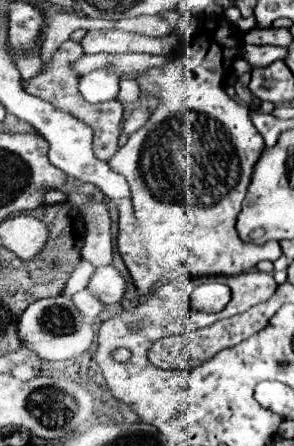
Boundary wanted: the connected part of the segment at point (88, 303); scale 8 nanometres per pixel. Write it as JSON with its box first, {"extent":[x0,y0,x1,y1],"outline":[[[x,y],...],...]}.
{"extent":[73,290,103,318],"outline":[[[85,290],[79,292],[79,294],[75,294],[73,296],[73,302],[75,302],[75,306],[81,312],[85,312],[85,316],[91,316],[91,318],[95,318],[103,310],[103,304],[97,298],[89,296],[89,292],[85,292]]]}

